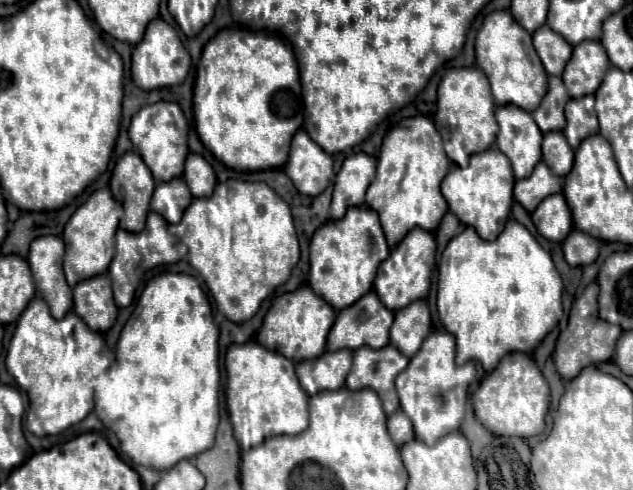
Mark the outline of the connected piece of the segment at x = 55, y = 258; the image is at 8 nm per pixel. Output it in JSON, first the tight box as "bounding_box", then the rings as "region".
{"bounding_box":[28,235,72,319],"region":[[[60,235],[34,239],[28,253],[36,295],[48,303],[54,319],[62,319],[72,309],[72,289],[64,279],[62,266],[64,254],[65,245]]]}

